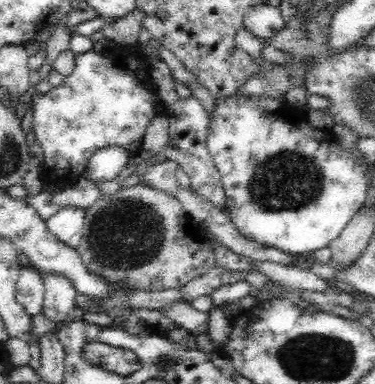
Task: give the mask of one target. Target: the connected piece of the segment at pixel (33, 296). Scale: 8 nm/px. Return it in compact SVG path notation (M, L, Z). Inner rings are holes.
M31 265L23 266L16 284L16 300L23 309L34 316L41 312L45 286L40 273Z

